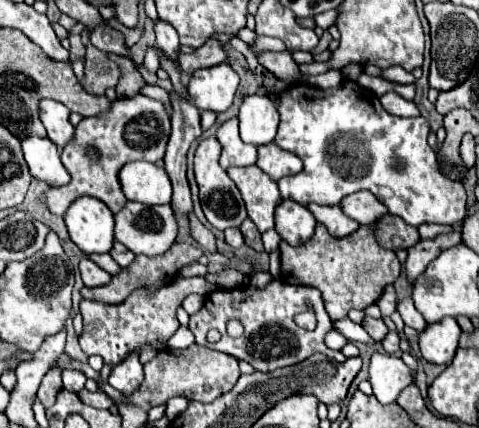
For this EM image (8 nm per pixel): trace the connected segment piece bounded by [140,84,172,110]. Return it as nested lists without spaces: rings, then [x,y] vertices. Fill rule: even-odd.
[[[146,84],[144,88],[140,88],[140,92],[142,92],[144,96],[150,96],[150,98],[156,98],[156,100],[164,102],[164,104],[166,104],[166,108],[168,108],[168,110],[172,110],[172,108],[170,108],[170,92],[168,92],[168,90]]]

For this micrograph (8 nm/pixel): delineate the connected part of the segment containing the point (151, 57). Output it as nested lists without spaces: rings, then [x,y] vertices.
[[[149,47],[148,50],[146,50],[144,64],[146,64],[146,68],[152,70],[152,72],[158,70],[158,66],[160,66],[160,54],[158,54],[154,47]]]

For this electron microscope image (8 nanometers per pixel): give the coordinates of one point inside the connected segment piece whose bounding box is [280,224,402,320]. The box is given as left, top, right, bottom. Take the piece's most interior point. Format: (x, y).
(350, 272)

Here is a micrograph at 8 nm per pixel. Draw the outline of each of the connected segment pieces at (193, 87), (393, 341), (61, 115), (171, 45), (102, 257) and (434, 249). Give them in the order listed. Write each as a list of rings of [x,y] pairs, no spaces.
[[[226,62],[194,70],[186,86],[190,100],[198,110],[210,110],[216,114],[226,112],[230,108],[236,88],[238,74]]]
[[[388,332],[388,336],[382,340],[382,346],[388,354],[396,354],[400,350],[400,338],[396,332]]]
[[[42,100],[40,102],[40,120],[48,132],[48,138],[58,146],[64,148],[72,136],[74,128],[68,122],[68,108],[54,100]]]
[[[158,20],[154,24],[154,30],[156,30],[156,46],[166,54],[168,60],[172,60],[176,66],[178,66],[178,52],[180,52],[180,42],[178,42],[178,34],[176,30],[164,22],[164,20]]]
[[[90,254],[88,256],[92,262],[96,262],[100,268],[104,268],[104,270],[108,270],[110,274],[118,274],[120,272],[120,268],[118,268],[118,264],[110,258],[110,254]]]
[[[452,228],[450,234],[440,234],[434,240],[420,240],[418,244],[414,244],[414,248],[408,248],[408,260],[406,260],[406,274],[408,280],[414,282],[416,276],[422,274],[422,270],[426,270],[426,266],[446,248],[454,246],[460,242],[460,230]]]

